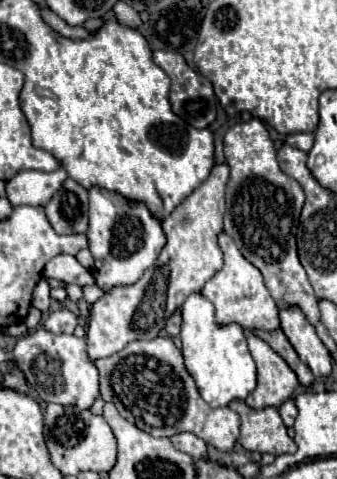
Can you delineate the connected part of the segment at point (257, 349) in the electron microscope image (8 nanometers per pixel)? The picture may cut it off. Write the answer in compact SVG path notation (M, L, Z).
M251 334L247 338L247 342L249 342L249 352L251 352L251 356L253 356L255 364L257 364L257 388L255 388L255 392L251 392L247 396L245 404L249 408L253 408L253 410L261 410L261 408L267 408L267 406L279 408L297 390L299 380L297 380L295 372L287 366L287 362L267 342L263 342L259 336Z

